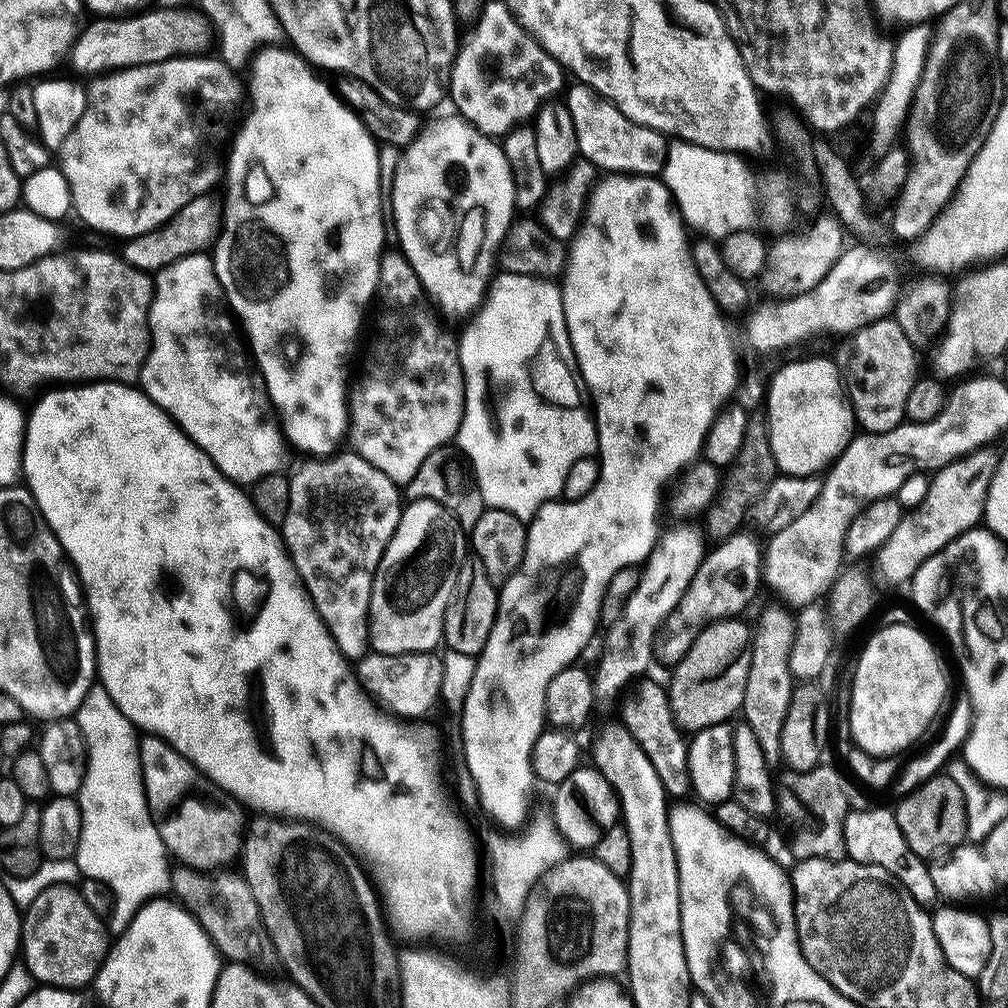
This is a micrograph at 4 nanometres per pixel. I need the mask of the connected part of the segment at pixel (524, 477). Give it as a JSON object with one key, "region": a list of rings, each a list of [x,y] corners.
{"region":[[[501,271],[491,281],[484,303],[480,305],[475,315],[467,321],[467,323],[469,322],[468,329],[462,334],[459,333],[458,336],[460,365],[464,371],[464,417],[460,423],[460,431],[456,434],[455,443],[470,465],[470,471],[476,485],[480,487],[485,505],[489,508],[506,510],[510,514],[514,514],[514,518],[525,522],[531,521],[532,517],[541,508],[551,505],[563,493],[566,474],[570,474],[570,466],[574,466],[574,462],[578,462],[587,456],[595,457],[598,452],[596,422],[593,413],[590,411],[586,392],[578,375],[576,356],[572,353],[572,344],[568,341],[560,288],[552,284],[555,283],[548,278],[523,276],[522,274]]]}

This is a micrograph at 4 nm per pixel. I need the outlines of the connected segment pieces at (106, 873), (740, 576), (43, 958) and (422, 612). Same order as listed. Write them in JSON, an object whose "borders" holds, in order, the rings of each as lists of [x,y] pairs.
{"borders":[[[[94,682],[82,698],[78,710],[74,713],[76,724],[84,735],[84,744],[88,748],[88,769],[78,793],[82,830],[76,847],[74,864],[85,873],[87,879],[102,882],[112,892],[112,915],[106,924],[113,933],[119,934],[128,927],[136,912],[149,900],[163,897],[170,888],[169,857],[166,855],[164,838],[148,809],[148,799],[144,793],[144,771],[140,765],[140,741],[138,729],[118,710],[114,698],[104,689],[103,684]]],[[[741,530],[734,536],[728,537],[726,540],[719,541],[715,545],[716,548],[704,556],[701,564],[697,568],[697,572],[693,574],[692,580],[686,586],[685,592],[681,596],[681,600],[674,606],[671,614],[665,618],[664,623],[660,625],[660,629],[656,634],[654,647],[654,660],[658,664],[668,664],[674,666],[686,654],[686,650],[690,650],[690,646],[694,646],[694,638],[698,638],[698,634],[702,634],[704,628],[709,628],[717,620],[727,620],[736,618],[741,615],[740,611],[751,602],[756,596],[756,591],[762,588],[762,548],[756,545],[756,540],[752,536],[747,536],[747,531]]],[[[52,884],[44,888],[28,904],[28,912],[23,913],[20,925],[22,937],[22,963],[28,968],[33,981],[53,988],[77,990],[83,984],[91,985],[96,979],[96,972],[110,947],[110,932],[105,921],[90,906],[86,906],[86,898],[82,898],[79,887],[71,888],[68,884]]],[[[416,498],[408,503],[403,505],[398,526],[378,562],[370,594],[368,643],[371,651],[382,654],[430,652],[443,641],[446,606],[454,594],[460,563],[466,558],[466,532],[451,512],[433,500]]]]}

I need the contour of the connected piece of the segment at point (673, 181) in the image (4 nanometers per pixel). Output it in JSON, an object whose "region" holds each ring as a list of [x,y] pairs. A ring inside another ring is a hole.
{"region":[[[671,141],[660,178],[667,186],[681,219],[707,239],[721,240],[730,233],[742,231],[752,218],[752,210],[744,206],[746,164],[737,153],[714,151],[684,141]]]}

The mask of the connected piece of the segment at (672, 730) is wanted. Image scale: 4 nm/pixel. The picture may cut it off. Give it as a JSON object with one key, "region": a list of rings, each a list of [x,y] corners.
{"region":[[[641,679],[635,685],[636,693],[633,696],[625,695],[624,709],[621,710],[619,719],[624,729],[642,746],[646,758],[650,760],[650,766],[658,774],[658,778],[665,793],[672,798],[684,798],[689,795],[690,781],[688,779],[688,744],[686,736],[678,727],[676,720],[672,717],[672,705],[666,688],[655,684],[652,680]]]}

